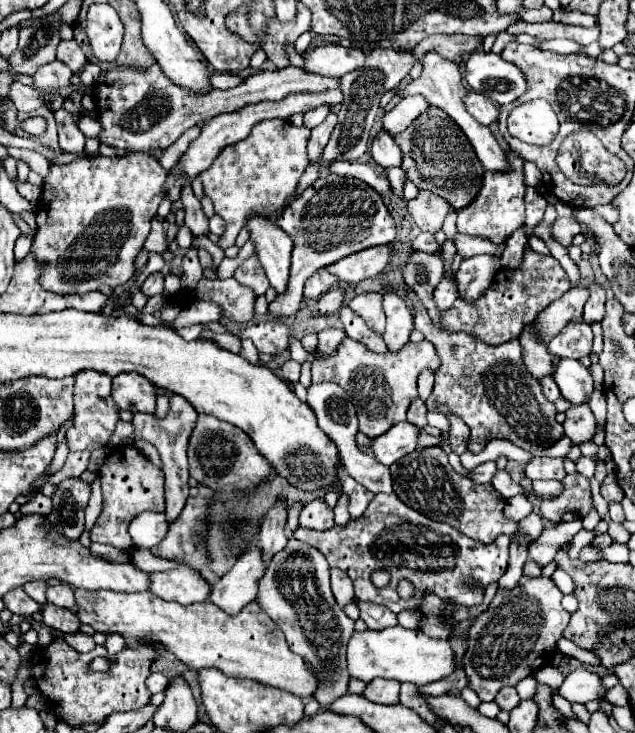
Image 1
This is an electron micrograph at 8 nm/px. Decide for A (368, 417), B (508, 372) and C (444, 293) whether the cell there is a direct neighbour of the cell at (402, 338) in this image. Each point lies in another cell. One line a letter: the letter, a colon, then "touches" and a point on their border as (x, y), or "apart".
A: touches (400, 348)
B: touches (406, 301)
C: apart

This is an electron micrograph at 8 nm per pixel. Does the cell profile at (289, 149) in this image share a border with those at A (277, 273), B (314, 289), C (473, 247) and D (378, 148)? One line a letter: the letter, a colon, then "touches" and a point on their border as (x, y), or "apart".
A: touches (251, 213)
B: apart
C: apart
D: apart

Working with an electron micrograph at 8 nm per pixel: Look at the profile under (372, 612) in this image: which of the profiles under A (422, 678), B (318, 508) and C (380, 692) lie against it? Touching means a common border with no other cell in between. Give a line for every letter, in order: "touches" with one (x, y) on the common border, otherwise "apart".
A: touches (382, 629)
B: apart
C: apart

